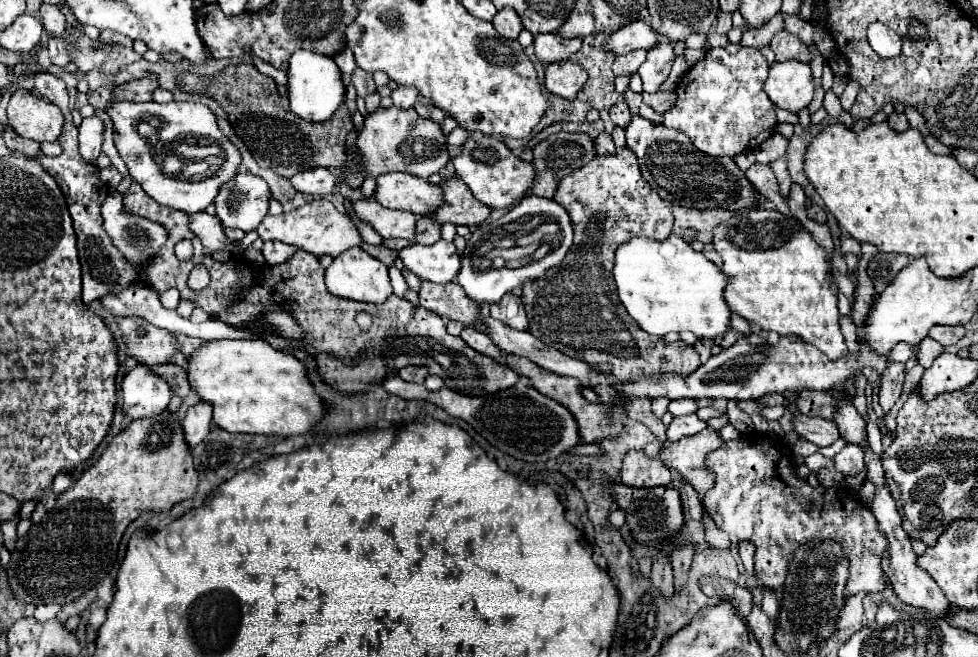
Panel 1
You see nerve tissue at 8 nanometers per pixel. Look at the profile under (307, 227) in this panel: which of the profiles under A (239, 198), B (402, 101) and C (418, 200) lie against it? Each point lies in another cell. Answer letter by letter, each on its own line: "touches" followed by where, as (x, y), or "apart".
A: touches (261, 222)
B: apart
C: apart

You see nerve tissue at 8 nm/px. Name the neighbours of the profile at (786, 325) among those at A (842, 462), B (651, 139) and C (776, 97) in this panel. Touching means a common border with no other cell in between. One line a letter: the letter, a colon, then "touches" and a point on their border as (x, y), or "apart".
A: apart
B: touches (746, 209)
C: apart

